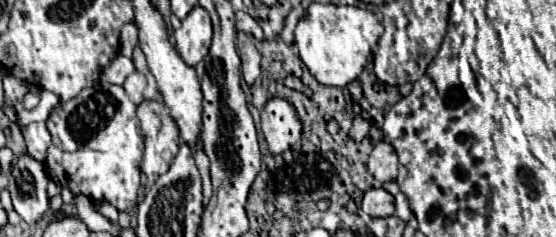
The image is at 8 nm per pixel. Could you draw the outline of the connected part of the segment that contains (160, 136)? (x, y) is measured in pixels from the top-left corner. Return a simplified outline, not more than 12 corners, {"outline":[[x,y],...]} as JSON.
{"outline":[[143,101],[141,171],[159,177],[179,151],[177,125],[161,101]]}

